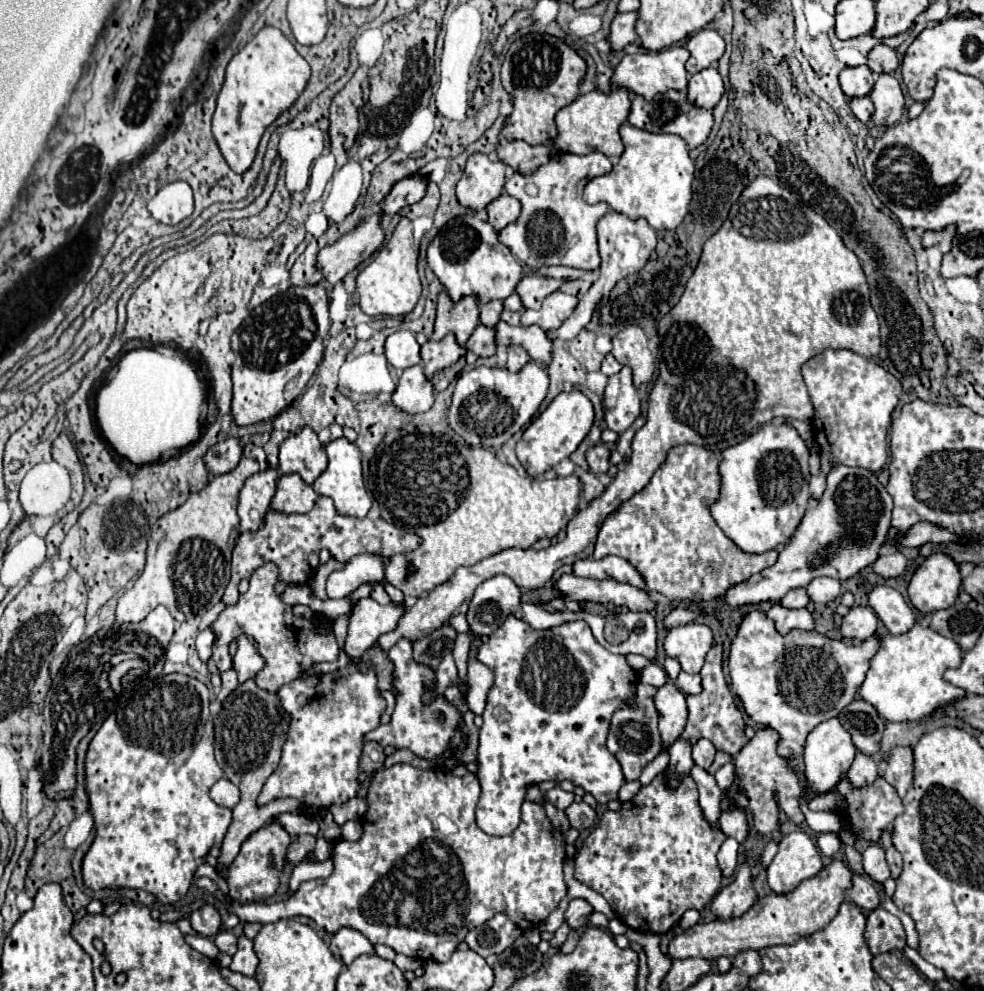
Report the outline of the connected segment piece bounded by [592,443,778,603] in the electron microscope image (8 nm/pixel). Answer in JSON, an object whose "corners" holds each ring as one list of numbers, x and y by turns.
{"corners":[[692,443,670,449,666,463,650,483,606,517,592,557,618,555,626,559,642,573,648,591,658,591,670,601,700,603,724,597,732,585,772,567,778,559,778,549,760,555,744,553,728,539,710,515,710,505,718,499,718,491,718,459,712,451]]}

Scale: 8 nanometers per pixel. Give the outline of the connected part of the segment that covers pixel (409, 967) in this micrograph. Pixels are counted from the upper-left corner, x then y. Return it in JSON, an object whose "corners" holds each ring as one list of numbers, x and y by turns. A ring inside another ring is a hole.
{"corners":[[397,954,393,962,402,971,414,971,423,964,423,961,416,959,416,957,408,957,402,954]]}

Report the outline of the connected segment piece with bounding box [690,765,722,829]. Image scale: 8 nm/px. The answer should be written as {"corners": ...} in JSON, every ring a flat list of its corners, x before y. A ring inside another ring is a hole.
{"corners":[[698,765,692,769,692,779,696,781,698,785,698,791,700,791,700,809,704,813,704,819,712,825,712,829,720,829,720,823,718,823,718,817,722,813,722,807,720,807,720,801,722,801,722,791,714,779,714,775,710,775,708,771,700,769]]}

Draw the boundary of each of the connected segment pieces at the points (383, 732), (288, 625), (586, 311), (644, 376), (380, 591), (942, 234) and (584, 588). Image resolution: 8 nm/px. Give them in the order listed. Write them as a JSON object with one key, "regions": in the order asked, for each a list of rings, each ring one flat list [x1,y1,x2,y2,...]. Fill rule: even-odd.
{"regions":[[[388,723,388,725,380,725,378,729,366,733,366,735,364,735,364,741,376,741,376,743,380,743,382,747,390,745,390,723]],[[266,563,254,571,250,577,250,589,240,595,234,607,224,607,218,619,212,623,214,631,214,663,220,671,228,671,232,667,232,657,228,655,228,645,240,635,252,635,260,655,266,659,266,667,254,677,256,683,276,693,282,685,298,679,302,669,310,669,312,663,318,661,338,661,338,643,332,633,322,633,318,625,304,617,296,617,290,605,284,605,282,599,274,593,274,583,278,581,278,567,274,563]],[[610,211,610,213,606,213,598,221,598,245,600,245,600,257,602,257,602,263,600,263,600,269,598,269,600,277,594,281,594,285,588,289,588,293,580,299,580,303,574,309,574,313,558,329,550,329,548,331,548,337,552,337,552,341,554,339,564,339,566,341,566,339,576,337,590,323,594,307,598,305,598,301,602,299,602,295,608,293,620,279,624,279,624,277,640,271,646,265,650,253,656,247,656,233,646,223,646,219,630,221,626,215],[628,235,632,235,632,237,628,237]],[[630,325,624,331,620,331,614,339,614,349,612,355,622,363,632,369,634,385,640,387,642,383,648,385,654,379,656,363,654,357,648,349,648,337,638,325]],[[380,582,372,583,372,591,370,591,370,597,376,599,380,605,388,605,390,603,390,597,385,592,384,586]],[[948,225,948,229,942,231,924,231,922,235,922,245,924,247,940,247,942,253,948,253,952,249,952,239,956,235,956,225]],[[564,573,560,579,552,581,552,587,564,597,572,601,594,601,604,605,616,605,616,607,628,607,630,611,650,611,654,609,654,603,650,601,648,593,642,589,636,589,628,583,618,583,612,579,596,581,596,579,582,579,574,573]]]}

